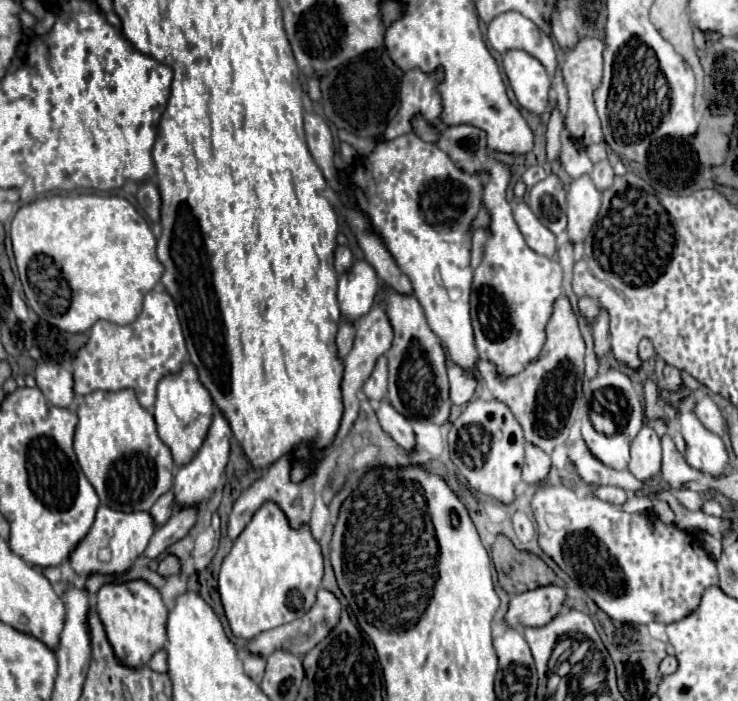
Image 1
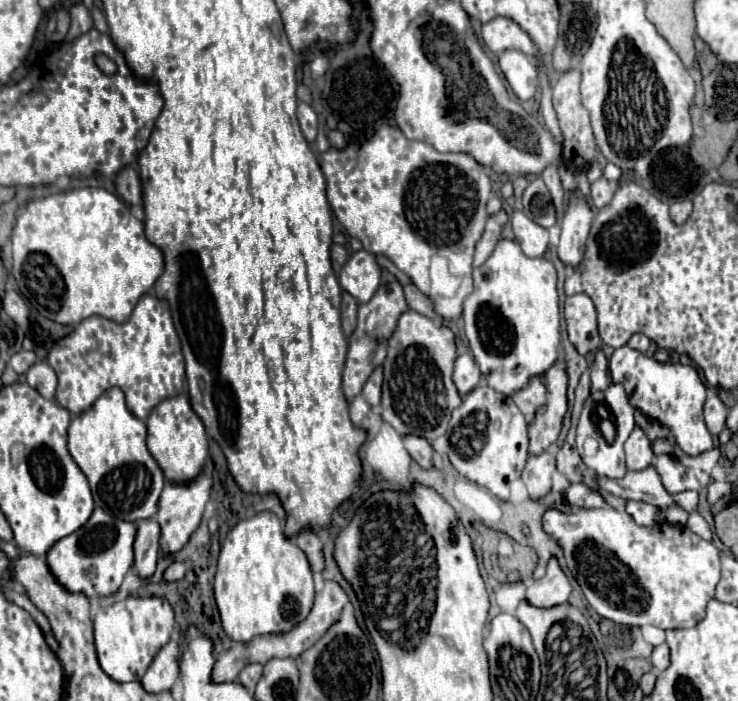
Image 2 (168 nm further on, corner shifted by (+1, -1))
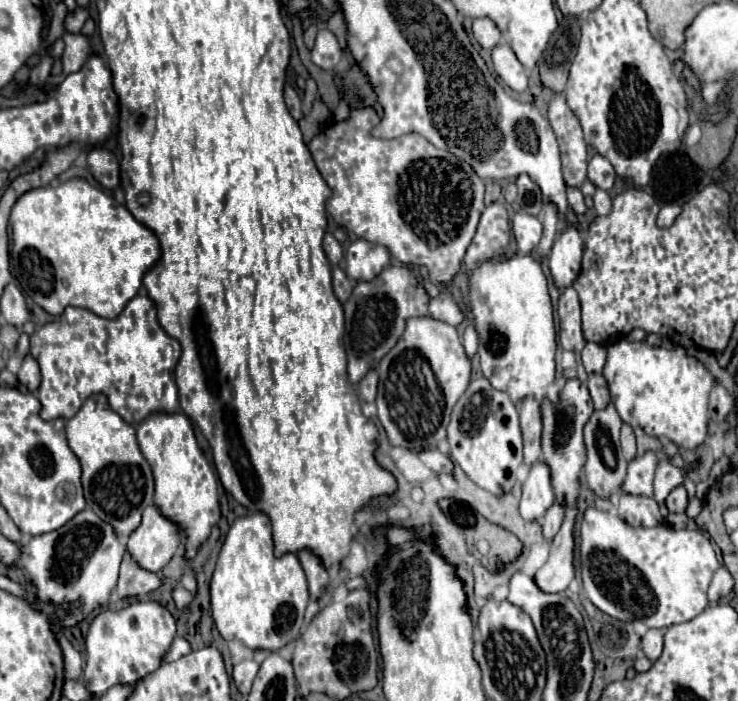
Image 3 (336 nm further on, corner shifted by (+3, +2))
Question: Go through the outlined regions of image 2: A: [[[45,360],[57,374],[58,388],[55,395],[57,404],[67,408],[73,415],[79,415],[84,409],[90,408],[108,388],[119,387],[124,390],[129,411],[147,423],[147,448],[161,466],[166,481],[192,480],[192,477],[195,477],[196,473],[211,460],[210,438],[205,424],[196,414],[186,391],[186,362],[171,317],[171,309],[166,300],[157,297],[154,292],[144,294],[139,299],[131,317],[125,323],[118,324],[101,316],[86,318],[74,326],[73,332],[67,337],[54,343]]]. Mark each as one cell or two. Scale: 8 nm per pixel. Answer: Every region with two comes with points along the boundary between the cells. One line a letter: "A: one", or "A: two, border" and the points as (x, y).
A: two, border (185, 391), (164, 397), (148, 414), (145, 418), (146, 420)

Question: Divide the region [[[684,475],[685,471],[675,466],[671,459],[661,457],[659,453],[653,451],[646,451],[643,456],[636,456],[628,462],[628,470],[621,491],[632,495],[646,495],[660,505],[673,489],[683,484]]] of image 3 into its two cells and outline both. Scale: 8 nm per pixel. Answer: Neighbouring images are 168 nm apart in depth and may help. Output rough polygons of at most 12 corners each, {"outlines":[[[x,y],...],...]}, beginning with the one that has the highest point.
{"outlines":[[[659,453],[628,462],[621,491],[652,498]],[[661,457],[654,475],[652,499],[664,503],[683,484],[685,471]]]}

